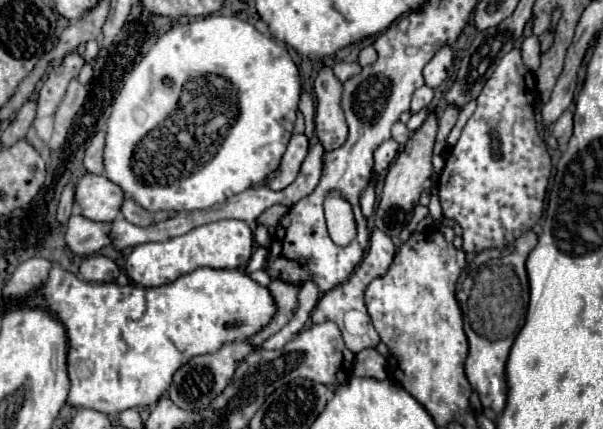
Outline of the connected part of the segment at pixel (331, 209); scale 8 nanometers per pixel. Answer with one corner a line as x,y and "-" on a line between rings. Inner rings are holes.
331,190
330,196
324,201
324,213
327,229
336,244
348,244
356,234
356,224
352,216
352,208
346,199
338,194
338,190

